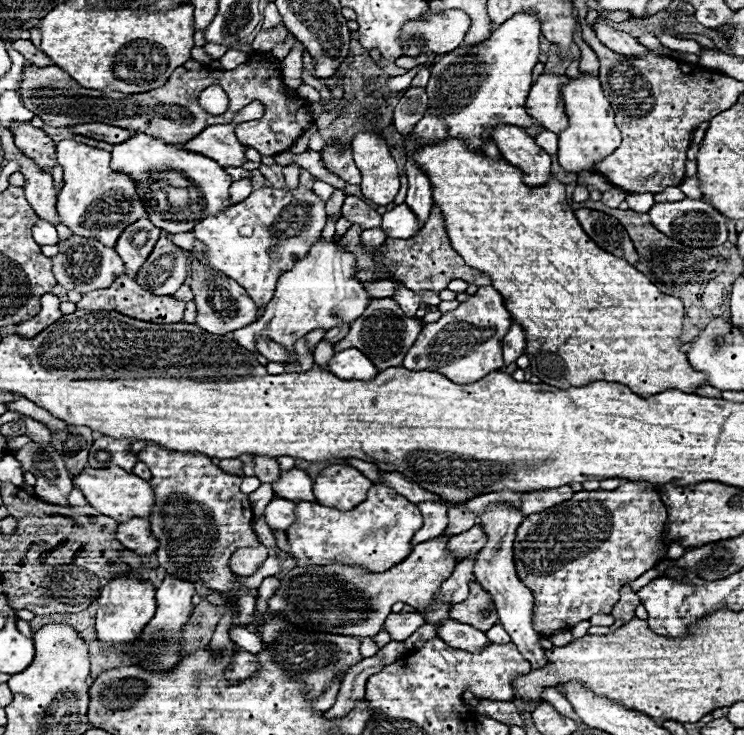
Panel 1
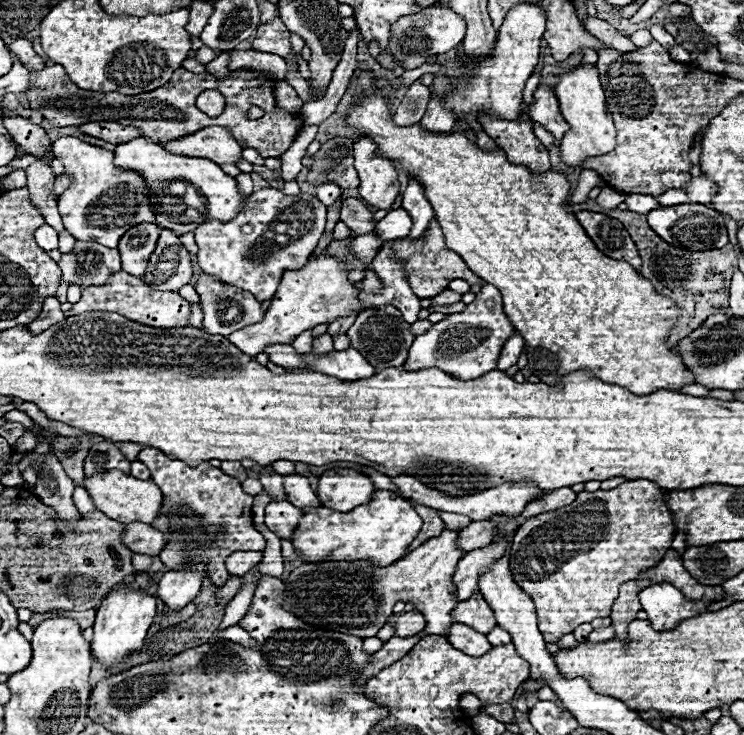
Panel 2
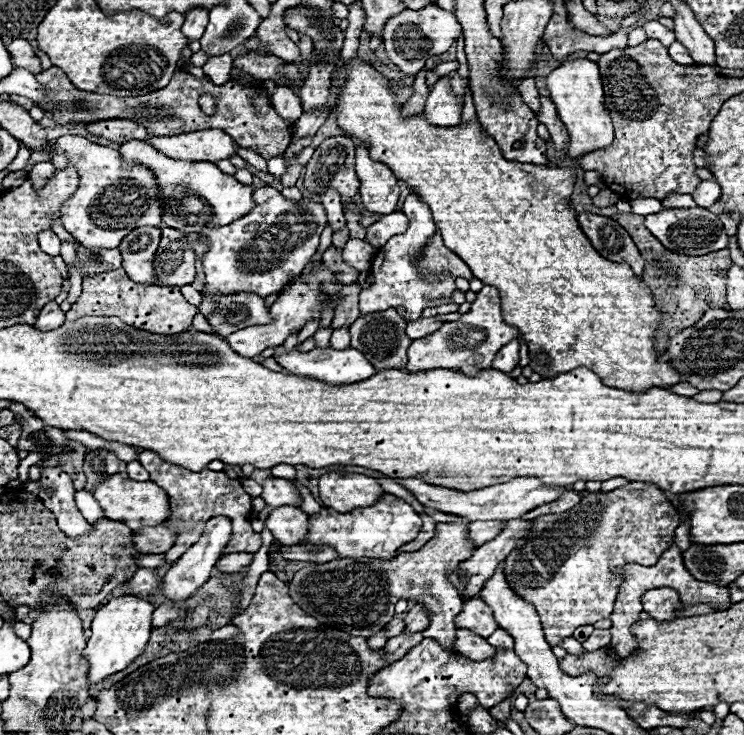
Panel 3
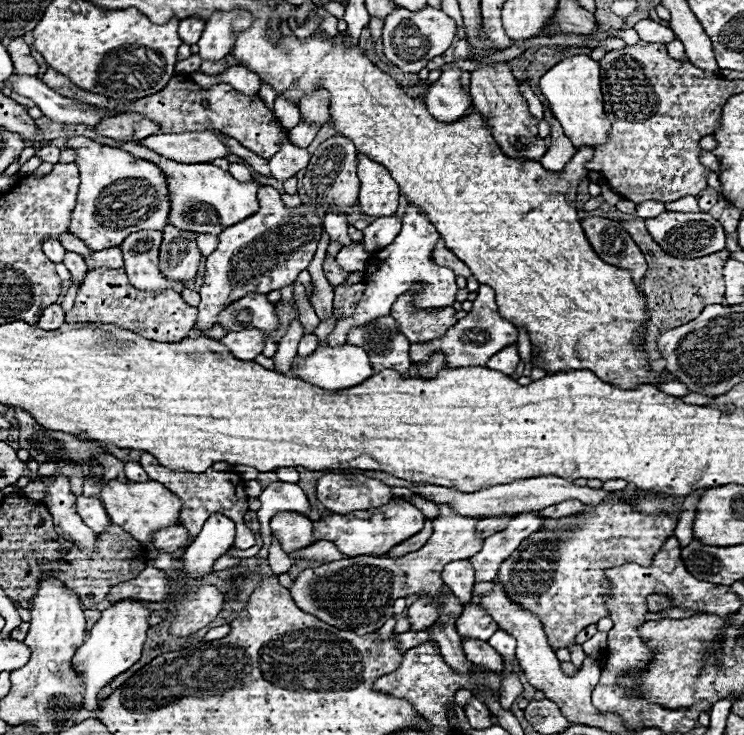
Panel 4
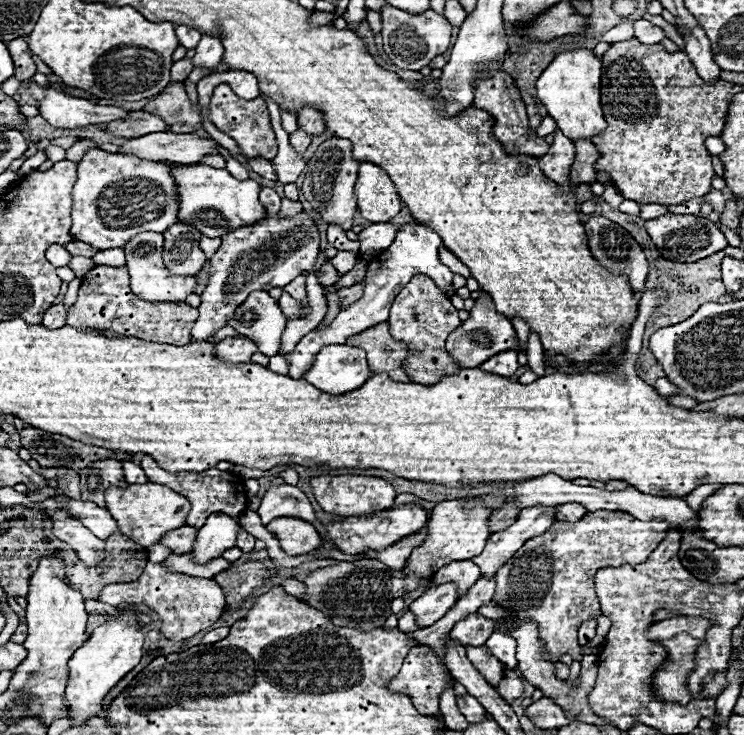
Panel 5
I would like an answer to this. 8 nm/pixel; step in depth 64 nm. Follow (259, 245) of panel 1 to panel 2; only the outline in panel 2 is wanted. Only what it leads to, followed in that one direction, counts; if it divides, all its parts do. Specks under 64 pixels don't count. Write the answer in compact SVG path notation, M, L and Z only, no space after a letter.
M262 188L248 196L244 210L234 220L210 220L194 230L200 246L198 264L208 276L222 284L244 288L264 302L276 294L286 270L296 270L306 264L318 246L324 226L326 206L316 196L286 196L276 188Z

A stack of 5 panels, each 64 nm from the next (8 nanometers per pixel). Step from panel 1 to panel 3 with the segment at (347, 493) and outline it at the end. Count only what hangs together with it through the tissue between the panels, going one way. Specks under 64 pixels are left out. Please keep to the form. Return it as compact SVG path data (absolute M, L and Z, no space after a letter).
M328 472L320 476L320 502L340 514L352 512L356 508L372 506L380 496L384 496L382 486L376 478L362 474L336 474Z

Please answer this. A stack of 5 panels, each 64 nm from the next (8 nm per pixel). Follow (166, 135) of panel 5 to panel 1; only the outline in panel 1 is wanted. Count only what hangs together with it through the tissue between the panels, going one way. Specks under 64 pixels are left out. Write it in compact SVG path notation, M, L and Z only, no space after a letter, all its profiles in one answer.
M232 124L208 126L198 136L194 136L186 144L182 144L180 148L188 150L188 152L202 154L202 156L208 156L224 168L242 166L246 162L244 146L234 136L234 126Z

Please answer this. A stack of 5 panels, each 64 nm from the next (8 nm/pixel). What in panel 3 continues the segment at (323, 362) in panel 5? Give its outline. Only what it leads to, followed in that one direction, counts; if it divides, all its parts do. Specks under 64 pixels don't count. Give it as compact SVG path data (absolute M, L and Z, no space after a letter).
M278 346L274 348L274 358L276 362L286 368L290 374L296 374L296 376L308 376L308 378L314 378L314 380L320 380L320 382L326 382L326 384L336 384L336 386L344 386L344 384L354 384L354 382L360 382L360 380L366 380L370 378L372 374L376 374L374 366L366 360L366 356L356 350L356 348L344 348L344 350L334 350L334 348L314 348L312 352L298 352L298 350L292 350L290 354Z

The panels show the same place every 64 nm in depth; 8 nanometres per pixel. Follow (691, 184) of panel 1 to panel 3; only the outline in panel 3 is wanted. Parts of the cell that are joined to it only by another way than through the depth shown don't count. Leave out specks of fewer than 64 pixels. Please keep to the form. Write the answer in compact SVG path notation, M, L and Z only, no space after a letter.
M702 180L700 186L696 188L696 192L692 194L692 198L696 200L698 206L702 206L702 208L710 208L710 206L720 198L720 186L718 186L714 180L712 180L712 182Z

